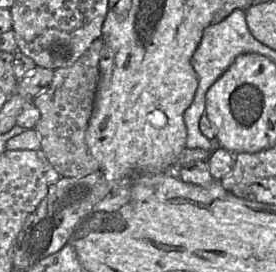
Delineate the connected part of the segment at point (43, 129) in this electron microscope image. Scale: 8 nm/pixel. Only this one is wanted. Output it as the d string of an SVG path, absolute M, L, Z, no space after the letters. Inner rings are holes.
M99 37L74 64L55 69L50 86L32 99L33 105L40 111L34 128L40 137L40 149L62 177L81 178L99 170L99 163L86 144L85 134L99 81L102 47L103 40Z

